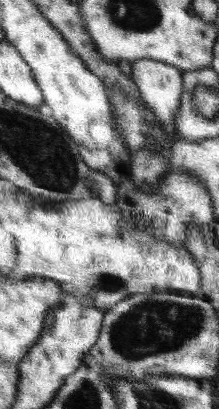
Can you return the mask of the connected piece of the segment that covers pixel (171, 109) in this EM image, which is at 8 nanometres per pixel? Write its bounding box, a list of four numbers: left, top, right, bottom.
[132,58,183,131]

